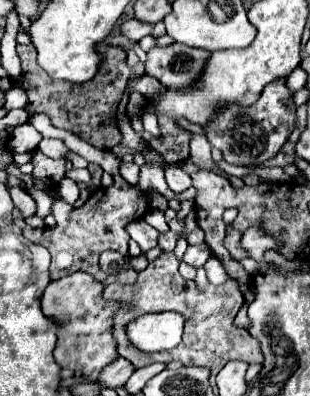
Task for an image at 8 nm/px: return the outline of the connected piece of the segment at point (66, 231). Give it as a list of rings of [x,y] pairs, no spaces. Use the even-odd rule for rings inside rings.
[[[119,174],[113,176],[113,184],[109,188],[97,188],[89,200],[75,208],[63,200],[55,200],[55,210],[51,212],[57,220],[55,228],[31,228],[25,226],[23,234],[27,234],[29,240],[33,240],[35,244],[45,246],[51,256],[51,280],[59,280],[63,276],[69,276],[77,270],[81,272],[89,272],[93,274],[93,278],[97,278],[101,284],[111,284],[111,282],[121,282],[121,284],[133,284],[137,280],[137,272],[131,268],[129,264],[129,252],[127,252],[127,242],[129,242],[129,234],[125,230],[125,226],[137,218],[143,218],[149,212],[149,194],[139,190],[137,186],[131,186],[129,182],[125,182]],[[105,250],[117,250],[125,256],[125,264],[117,274],[105,274],[99,268],[99,256]]]

